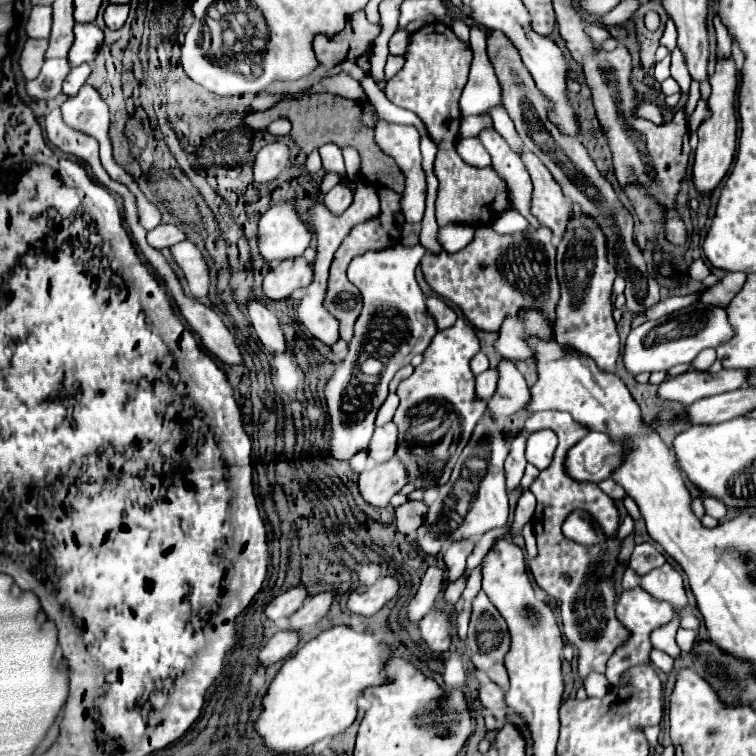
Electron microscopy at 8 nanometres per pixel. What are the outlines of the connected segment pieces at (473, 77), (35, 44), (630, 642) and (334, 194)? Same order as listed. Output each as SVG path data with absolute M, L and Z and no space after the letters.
M471 28L473 62L469 70L469 80L459 100L463 116L489 112L493 104L501 104L501 88L497 84L497 76L493 72L485 46L485 32L481 28Z
M27 40L25 42L25 48L19 58L19 68L21 68L21 74L27 82L39 74L43 60L45 60L43 58L45 50L47 50L47 40Z
M641 586L627 590L619 596L617 600L617 608L615 608L617 620L621 620L621 624L629 630L629 638L623 646L619 646L613 656L607 660L607 668L605 668L605 676L609 680L609 684L617 684L621 672L625 672L627 668L635 666L635 664L649 664L649 652L651 652L651 642L649 642L649 634L651 630L667 624L673 618L673 606L661 600L655 600L649 592L645 592Z
M337 184L329 190L329 194L323 196L323 204L327 206L327 210L331 210L331 214L339 214L339 212L345 212L353 202L353 196L351 196L351 190L345 188L343 184Z

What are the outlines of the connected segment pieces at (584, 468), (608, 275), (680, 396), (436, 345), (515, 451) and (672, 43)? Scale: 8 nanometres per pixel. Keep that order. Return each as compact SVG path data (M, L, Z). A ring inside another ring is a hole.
M589 432L567 454L567 474L579 482L601 482L619 466L623 448L601 432Z
M575 214L573 218L575 220L567 224L567 232L563 234L557 246L557 276L561 284L561 300L557 304L557 328L555 328L557 342L575 348L581 354L591 356L599 364L599 368L613 372L621 348L619 334L613 320L613 302L611 302L613 280L617 278L617 272L615 268L611 268L611 262L607 260L607 238L599 228L599 224L595 224L595 218L581 216L581 214Z
M687 370L675 378L665 380L659 386L659 398L665 402L693 404L695 400L723 394L745 386L747 374L745 370L721 370L719 374L705 374L697 370Z
M459 318L451 328L439 330L433 336L427 352L423 352L423 362L397 388L401 404L393 416L393 422L399 428L399 444L395 456L405 462L409 484L413 484L415 488L441 488L449 480L449 474L457 460L457 456L453 454L459 454L465 448L477 420L487 408L487 402L481 400L475 392L475 374L469 368L469 360L477 352L479 340L475 330L467 324L467 320ZM429 398L435 400L435 424L415 424L409 414L411 408ZM413 432L427 434L419 436Z
M515 438L511 440L511 452L505 460L505 474L507 474L507 490L513 492L515 488L519 488L523 472L525 472L525 440L523 438Z
M669 20L667 26L665 26L665 32L663 32L663 38L661 38L661 44L665 44L669 50L673 50L677 46L677 28L675 24Z

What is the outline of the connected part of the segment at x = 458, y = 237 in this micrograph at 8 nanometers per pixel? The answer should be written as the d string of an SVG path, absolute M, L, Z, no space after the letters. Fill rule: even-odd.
M447 224L447 228L439 228L439 244L443 244L443 250L447 252L457 252L471 242L473 232L471 226Z

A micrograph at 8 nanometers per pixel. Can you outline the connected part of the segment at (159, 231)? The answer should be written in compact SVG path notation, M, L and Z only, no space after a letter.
M159 224L159 228L153 228L151 232L147 232L147 242L157 250L169 248L181 240L185 240L185 234L173 224Z

